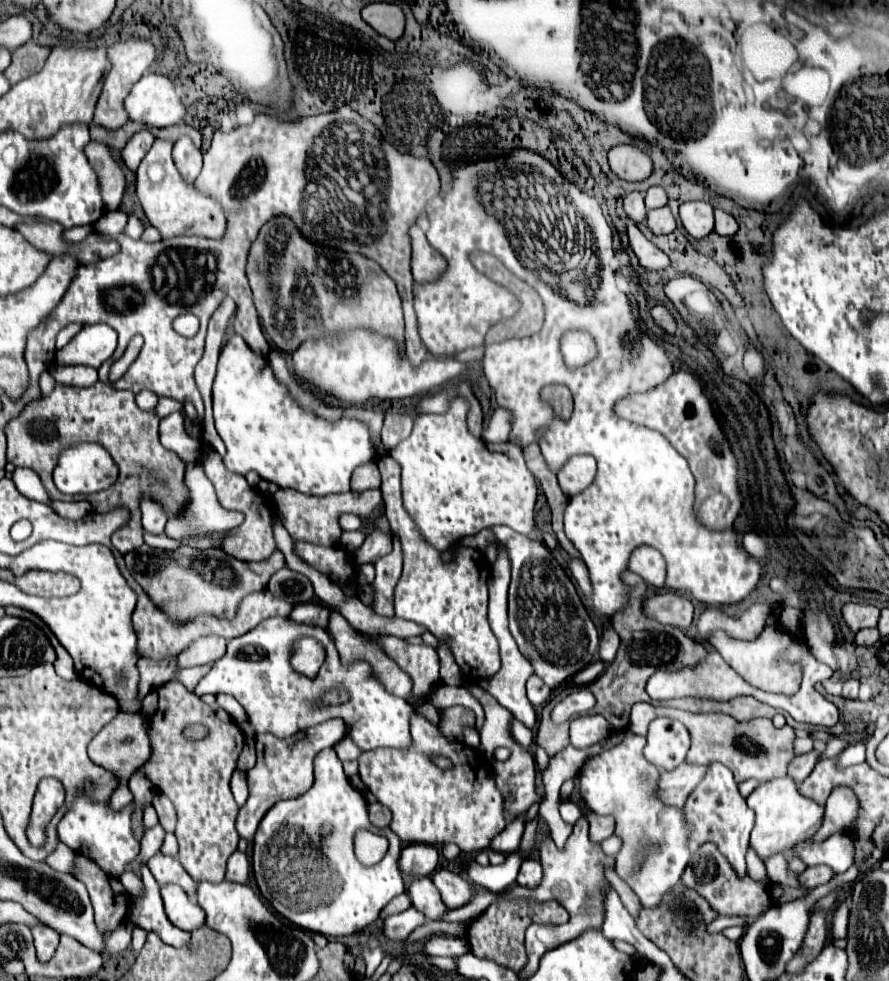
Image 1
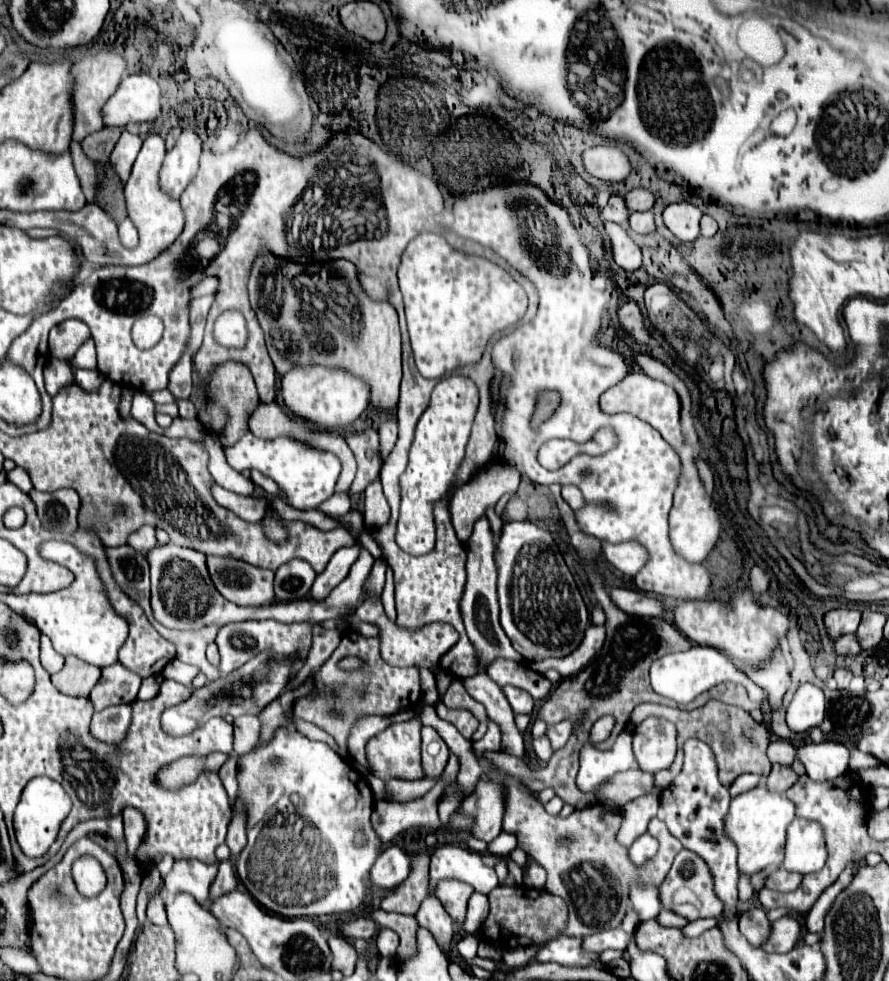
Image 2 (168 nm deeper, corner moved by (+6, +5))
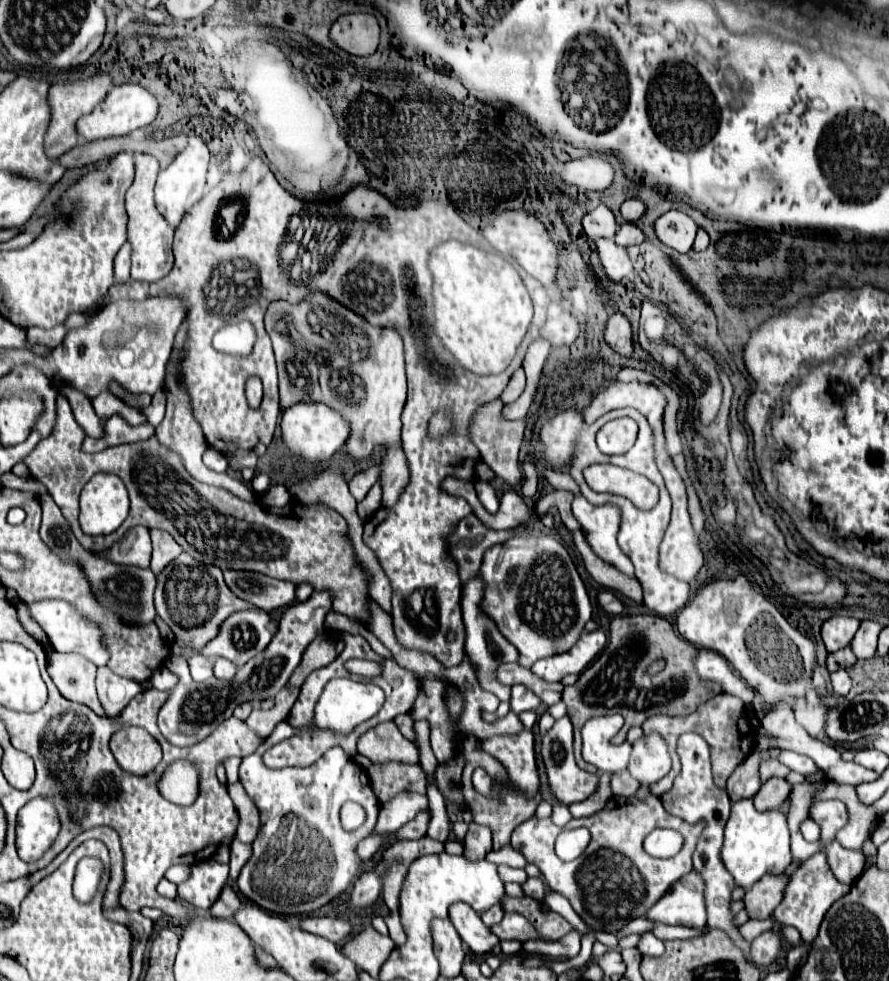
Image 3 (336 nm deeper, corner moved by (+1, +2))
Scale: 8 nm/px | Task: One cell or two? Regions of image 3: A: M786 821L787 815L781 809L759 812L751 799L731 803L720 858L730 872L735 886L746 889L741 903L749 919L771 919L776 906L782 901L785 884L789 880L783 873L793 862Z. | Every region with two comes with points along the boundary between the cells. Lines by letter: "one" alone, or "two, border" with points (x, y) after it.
A: two, border (782, 875), (764, 875), (746, 889)

